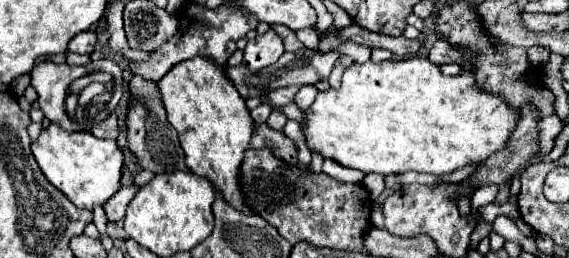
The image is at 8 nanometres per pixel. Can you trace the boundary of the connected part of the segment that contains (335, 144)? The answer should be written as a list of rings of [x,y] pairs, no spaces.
[[[406,58],[386,62],[352,64],[342,74],[340,88],[328,88],[316,94],[310,110],[304,110],[302,132],[310,152],[330,158],[346,168],[364,174],[402,174],[408,170],[448,174],[468,164],[484,162],[488,156],[506,146],[518,122],[518,112],[508,106],[500,96],[476,88],[474,76],[444,76],[428,58]]]

